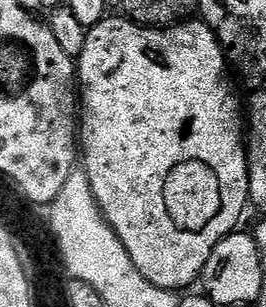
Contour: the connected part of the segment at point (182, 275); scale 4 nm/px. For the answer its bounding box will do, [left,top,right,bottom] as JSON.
[79,18,249,290]

